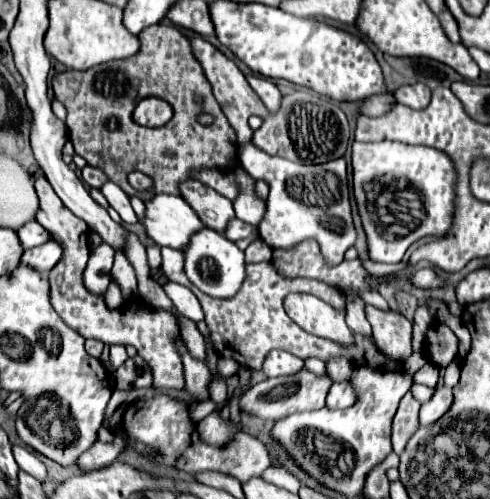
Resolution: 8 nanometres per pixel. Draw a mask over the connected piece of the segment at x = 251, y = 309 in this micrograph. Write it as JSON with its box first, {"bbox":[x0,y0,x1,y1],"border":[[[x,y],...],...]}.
{"bbox":[162,248,398,370],"border":[[[162,248],[162,272],[170,282],[178,282],[184,284],[186,288],[190,288],[196,298],[202,304],[204,310],[204,322],[210,330],[210,342],[216,350],[218,356],[224,358],[224,350],[232,350],[232,356],[242,364],[248,366],[250,370],[262,370],[262,362],[266,358],[266,354],[274,348],[286,350],[302,360],[306,358],[320,358],[324,362],[328,362],[334,356],[346,358],[350,364],[360,364],[360,366],[370,366],[370,368],[382,368],[382,370],[392,370],[398,362],[394,358],[388,358],[388,354],[380,354],[378,346],[374,344],[374,336],[368,338],[360,338],[360,334],[354,334],[354,344],[350,346],[340,346],[336,342],[328,342],[326,338],[318,338],[312,336],[308,332],[304,332],[300,326],[296,326],[286,310],[284,310],[284,296],[288,296],[290,292],[312,292],[318,298],[324,298],[324,302],[332,304],[334,308],[344,310],[346,308],[346,296],[332,288],[326,286],[326,282],[318,282],[314,278],[284,278],[278,274],[278,270],[274,268],[272,262],[260,262],[260,264],[248,264],[248,278],[244,282],[244,288],[228,300],[218,300],[218,298],[210,298],[204,292],[196,290],[196,286],[192,282],[188,282],[188,276],[184,274],[184,254],[180,250],[172,250],[172,248]]]}

